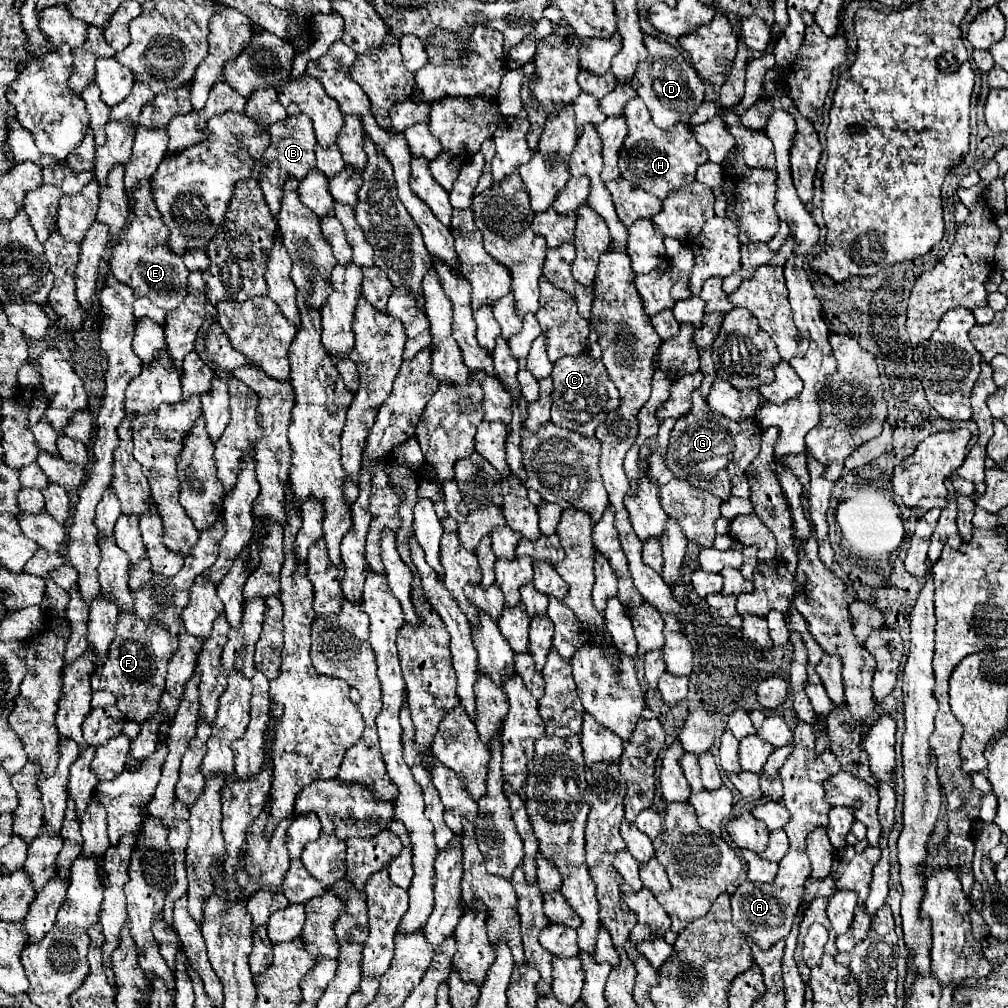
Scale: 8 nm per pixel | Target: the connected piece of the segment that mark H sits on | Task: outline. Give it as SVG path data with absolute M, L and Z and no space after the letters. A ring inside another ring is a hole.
M640 98L628 100L628 106L624 106L624 118L628 122L630 134L620 150L622 178L638 184L660 200L664 200L672 190L694 182L696 168L708 162L708 152L696 142L687 125L679 124L672 130L660 130L652 122L648 108L644 106L644 102L640 102Z

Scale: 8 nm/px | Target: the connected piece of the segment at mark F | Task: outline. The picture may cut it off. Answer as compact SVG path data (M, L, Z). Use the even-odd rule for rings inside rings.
M120 610L116 622L116 638L112 640L104 666L98 666L92 674L92 690L110 690L116 696L116 706L128 720L142 724L158 710L160 696L164 692L164 676L168 658L178 646L178 636L168 634L160 624L140 622L134 612L124 614Z

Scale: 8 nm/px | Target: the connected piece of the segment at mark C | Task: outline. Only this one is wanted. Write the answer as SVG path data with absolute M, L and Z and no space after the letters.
M588 354L560 358L554 364L552 380L554 380L552 422L556 422L562 428L574 430L582 436L594 436L596 428L606 420L608 412L616 410L620 402L620 394L606 376L604 364L600 360L592 360Z

